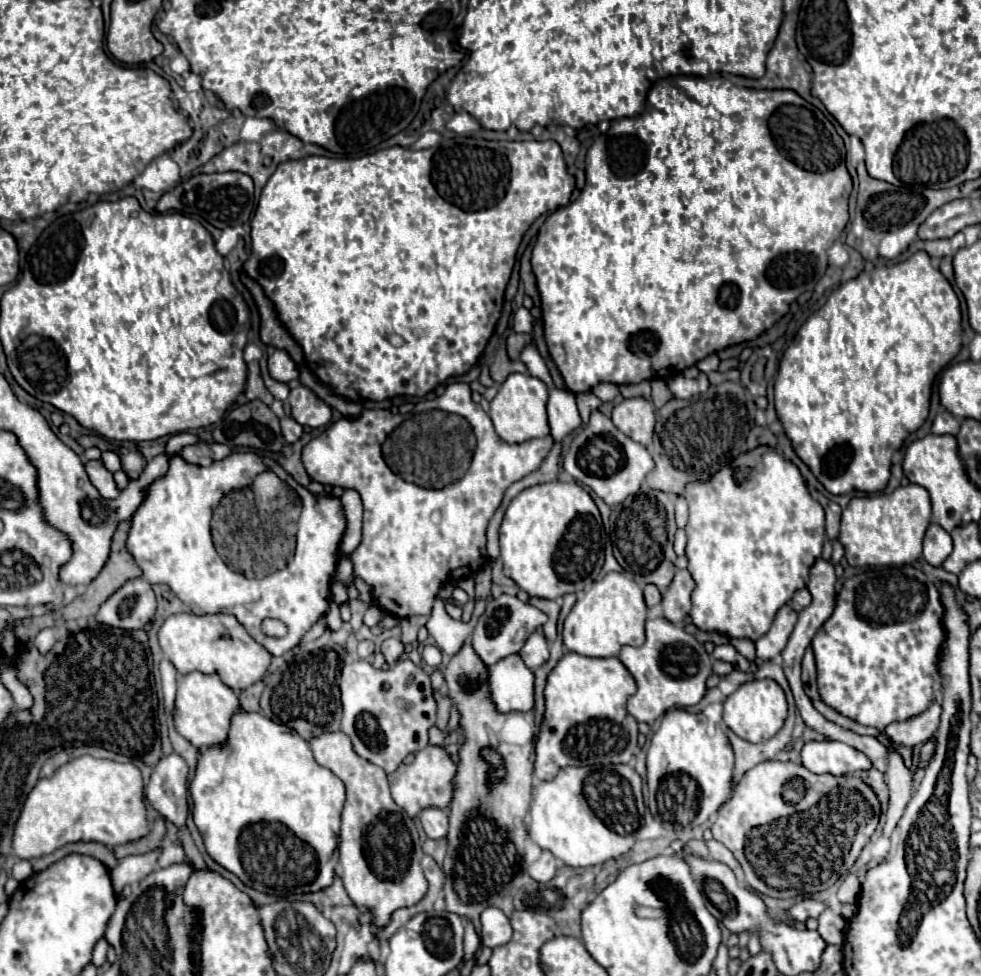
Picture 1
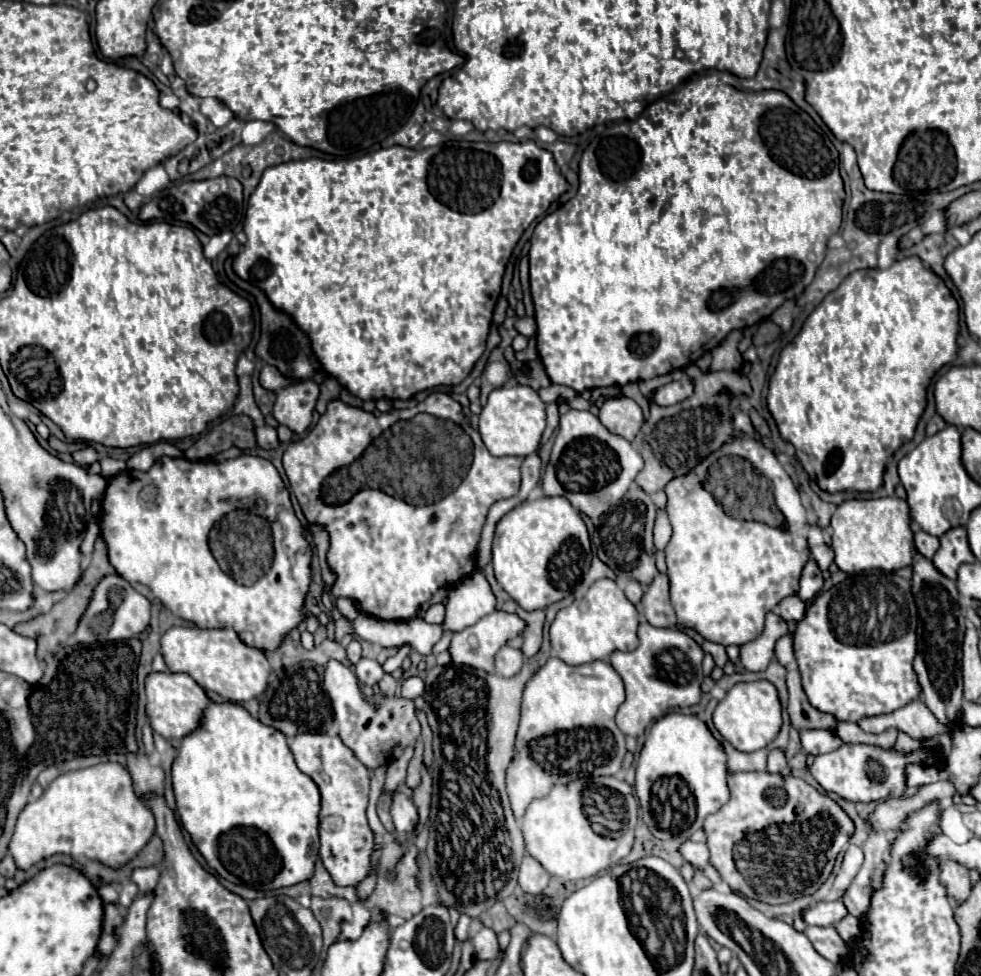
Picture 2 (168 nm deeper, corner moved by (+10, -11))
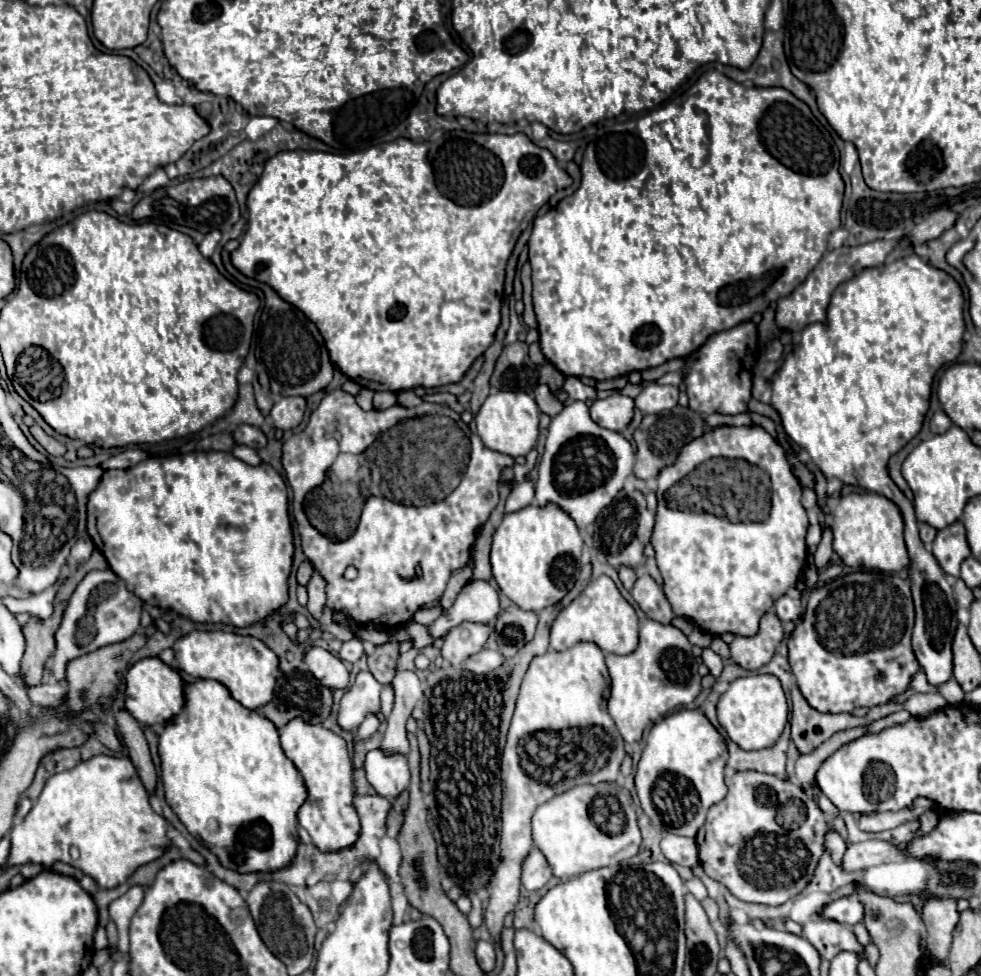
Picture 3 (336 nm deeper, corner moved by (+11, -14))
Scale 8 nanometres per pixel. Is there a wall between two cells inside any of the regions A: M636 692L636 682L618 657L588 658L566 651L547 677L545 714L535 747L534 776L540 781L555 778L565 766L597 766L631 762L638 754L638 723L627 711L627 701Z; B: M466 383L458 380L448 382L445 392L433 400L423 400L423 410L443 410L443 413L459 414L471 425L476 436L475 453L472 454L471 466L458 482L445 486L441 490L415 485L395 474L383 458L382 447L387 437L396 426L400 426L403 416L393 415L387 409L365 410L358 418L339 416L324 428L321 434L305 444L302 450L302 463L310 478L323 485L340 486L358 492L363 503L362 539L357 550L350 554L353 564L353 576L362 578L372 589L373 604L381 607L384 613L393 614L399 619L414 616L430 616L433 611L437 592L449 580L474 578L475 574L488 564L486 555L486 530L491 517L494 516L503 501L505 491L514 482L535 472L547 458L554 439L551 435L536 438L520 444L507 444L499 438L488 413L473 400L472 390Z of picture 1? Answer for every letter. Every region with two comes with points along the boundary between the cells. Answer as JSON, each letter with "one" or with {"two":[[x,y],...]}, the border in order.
{"A":"one","B":"one"}

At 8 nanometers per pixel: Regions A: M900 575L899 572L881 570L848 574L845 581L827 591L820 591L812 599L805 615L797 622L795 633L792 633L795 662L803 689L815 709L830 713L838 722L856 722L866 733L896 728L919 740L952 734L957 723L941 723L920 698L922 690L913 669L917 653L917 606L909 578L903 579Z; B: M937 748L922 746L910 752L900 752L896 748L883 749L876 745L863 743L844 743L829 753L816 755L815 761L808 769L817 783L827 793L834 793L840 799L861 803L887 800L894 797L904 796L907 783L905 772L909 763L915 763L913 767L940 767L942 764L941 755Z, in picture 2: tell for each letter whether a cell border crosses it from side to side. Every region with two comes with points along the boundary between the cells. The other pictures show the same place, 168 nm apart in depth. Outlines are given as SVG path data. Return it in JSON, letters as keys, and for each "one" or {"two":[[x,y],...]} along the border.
{"A":{"two":[[919,698],[911,700],[890,712],[863,716],[855,721]]},"B":"one"}

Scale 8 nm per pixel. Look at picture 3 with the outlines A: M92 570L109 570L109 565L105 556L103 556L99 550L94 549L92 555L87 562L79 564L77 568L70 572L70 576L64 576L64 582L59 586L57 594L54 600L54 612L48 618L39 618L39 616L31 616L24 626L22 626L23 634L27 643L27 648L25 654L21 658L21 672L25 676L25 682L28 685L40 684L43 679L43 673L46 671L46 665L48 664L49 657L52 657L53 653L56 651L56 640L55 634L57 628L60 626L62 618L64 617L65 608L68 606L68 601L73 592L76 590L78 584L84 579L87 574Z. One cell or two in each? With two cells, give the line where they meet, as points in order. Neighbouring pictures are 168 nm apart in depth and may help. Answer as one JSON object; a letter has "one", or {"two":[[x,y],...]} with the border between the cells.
{"A":"one"}

